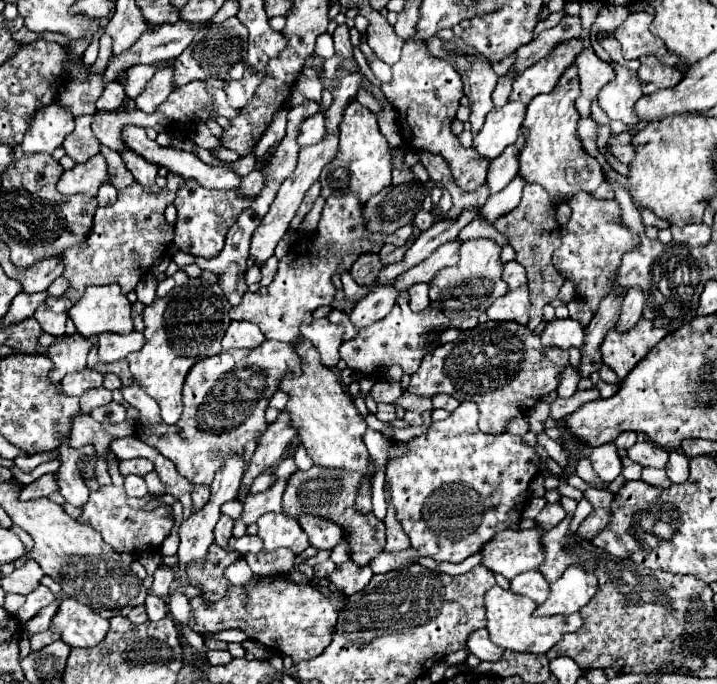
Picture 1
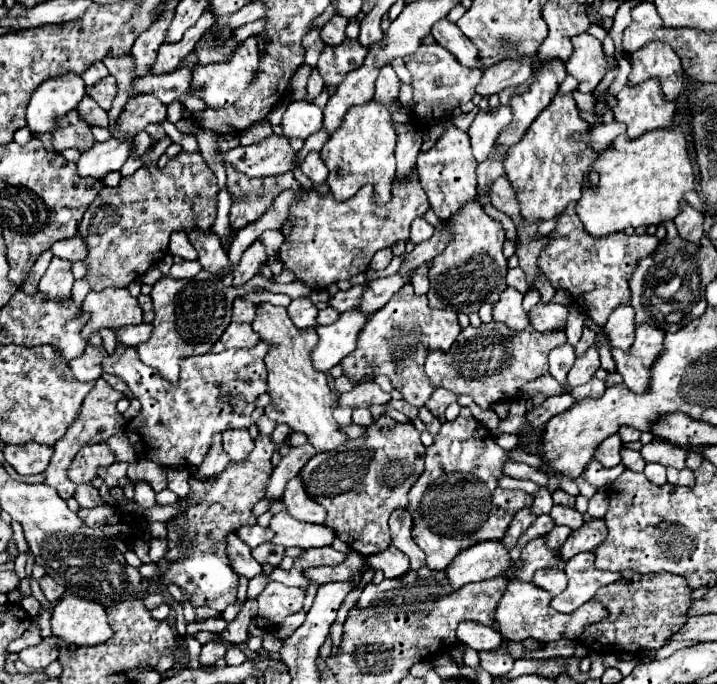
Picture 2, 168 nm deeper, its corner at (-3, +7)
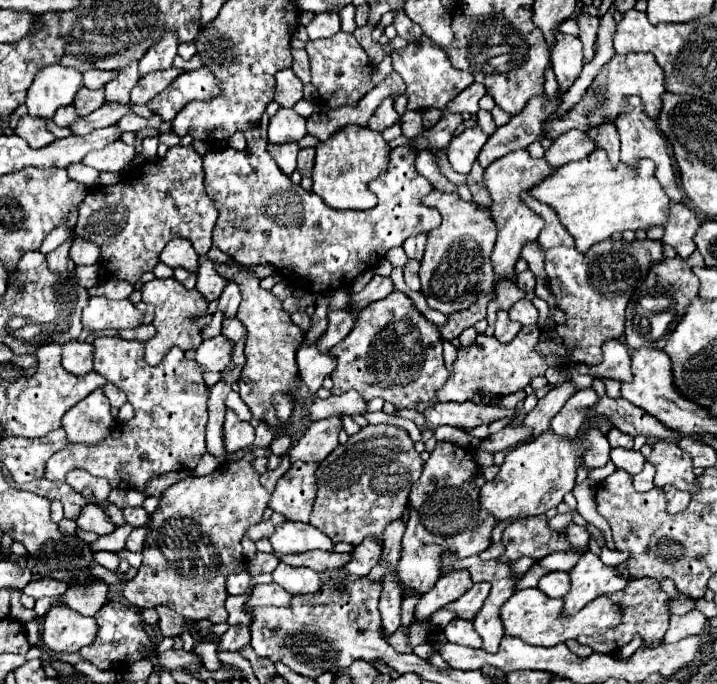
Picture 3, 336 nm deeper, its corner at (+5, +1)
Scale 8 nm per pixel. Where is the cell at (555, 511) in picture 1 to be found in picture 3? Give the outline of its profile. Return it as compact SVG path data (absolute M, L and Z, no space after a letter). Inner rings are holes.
M570 523L566 529L564 529L564 535L568 537L568 541L574 545L574 547L580 547L580 549L588 549L588 531L576 523Z

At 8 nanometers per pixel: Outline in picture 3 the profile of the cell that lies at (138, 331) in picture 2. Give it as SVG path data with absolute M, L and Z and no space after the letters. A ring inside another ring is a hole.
M138 325L138 327L134 327L134 329L120 331L120 337L122 337L122 339L128 339L128 341L140 341L140 343L146 343L154 333L156 333L154 325Z

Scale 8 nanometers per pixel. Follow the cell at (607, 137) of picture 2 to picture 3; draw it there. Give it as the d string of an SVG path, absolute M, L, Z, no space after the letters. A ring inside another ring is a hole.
M572 129L564 135L560 135L550 151L546 151L546 161L554 167L560 167L560 165L566 165L570 161L578 161L578 159L584 159L586 155L590 155L592 151L596 149L596 143L586 135L586 133L580 133L578 129Z

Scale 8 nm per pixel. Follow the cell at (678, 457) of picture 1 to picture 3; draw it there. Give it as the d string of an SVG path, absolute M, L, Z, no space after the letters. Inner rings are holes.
M664 487L664 491L668 493L668 513L678 513L688 507L690 493L684 493L676 487Z

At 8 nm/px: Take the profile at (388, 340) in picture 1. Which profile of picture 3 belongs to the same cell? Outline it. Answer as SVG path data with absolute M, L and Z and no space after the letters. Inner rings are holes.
M398 289L364 307L356 317L350 335L332 347L332 355L338 359L338 365L330 375L334 381L334 395L356 389L366 401L382 397L396 409L406 407L422 413L426 407L438 403L436 391L448 379L440 331L426 321L414 301Z

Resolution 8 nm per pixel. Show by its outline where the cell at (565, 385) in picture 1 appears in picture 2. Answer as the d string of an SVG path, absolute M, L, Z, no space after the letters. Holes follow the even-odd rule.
M564 343L560 347L556 347L552 353L550 353L550 375L560 383L564 385L566 383L566 375L570 371L570 367L574 365L576 357L574 357L574 347L570 343Z

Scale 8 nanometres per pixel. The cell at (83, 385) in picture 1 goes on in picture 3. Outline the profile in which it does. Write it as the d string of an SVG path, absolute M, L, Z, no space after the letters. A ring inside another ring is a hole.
M70 341L62 347L62 367L76 375L84 377L92 371L92 351L94 347L90 343L80 343L80 341Z

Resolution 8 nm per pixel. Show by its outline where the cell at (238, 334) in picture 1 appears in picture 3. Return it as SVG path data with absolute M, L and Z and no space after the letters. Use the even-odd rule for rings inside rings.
M216 335L202 341L202 345L194 353L194 359L208 371L224 371L232 361L232 351L234 343L228 341L224 335Z

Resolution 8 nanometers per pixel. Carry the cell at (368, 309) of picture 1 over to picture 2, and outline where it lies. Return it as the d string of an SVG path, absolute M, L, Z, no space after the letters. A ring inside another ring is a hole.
M346 311L334 323L320 325L316 329L318 345L310 351L310 359L316 371L328 373L346 355L350 355L356 347L360 327L364 327L366 321L368 315L360 315L360 311Z

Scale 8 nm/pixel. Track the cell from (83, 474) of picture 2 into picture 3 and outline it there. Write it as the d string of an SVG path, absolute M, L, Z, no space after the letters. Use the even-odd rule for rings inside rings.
M100 337L94 341L94 371L126 393L128 403L132 403L132 407L134 407L134 417L130 421L114 427L112 433L106 437L106 441L96 447L68 445L66 449L58 451L54 457L50 457L48 465L46 465L46 473L44 473L46 479L64 481L68 471L86 469L90 475L106 477L112 487L118 487L118 489L134 487L134 489L142 491L146 481L152 477L158 477L158 475L164 475L164 473L176 471L176 469L194 469L198 465L198 461L204 455L204 427L208 421L208 411L206 411L208 387L204 383L204 369L200 369L200 365L196 365L196 361L186 359L182 349L170 349L170 353L164 357L164 361L160 365L150 367L144 361L144 345L142 343Z

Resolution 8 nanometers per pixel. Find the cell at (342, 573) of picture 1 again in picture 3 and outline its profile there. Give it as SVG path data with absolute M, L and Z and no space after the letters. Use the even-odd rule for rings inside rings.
M280 563L274 569L274 581L292 595L314 595L320 589L320 575L308 567L290 567Z

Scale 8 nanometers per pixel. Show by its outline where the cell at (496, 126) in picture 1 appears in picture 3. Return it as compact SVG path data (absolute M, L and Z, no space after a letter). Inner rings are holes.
M480 125L474 129L464 129L446 147L446 155L448 155L450 165L458 173L468 173L486 141L488 141L488 135L482 131Z

